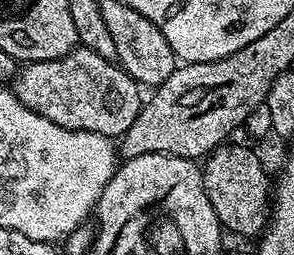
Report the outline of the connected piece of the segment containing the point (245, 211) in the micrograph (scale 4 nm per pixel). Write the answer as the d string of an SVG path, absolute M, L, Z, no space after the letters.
M228 146L217 147L203 160L206 197L210 197L210 205L214 205L214 213L225 232L256 237L269 222L270 196L274 191L274 183L270 175L268 179L263 161L250 148Z

